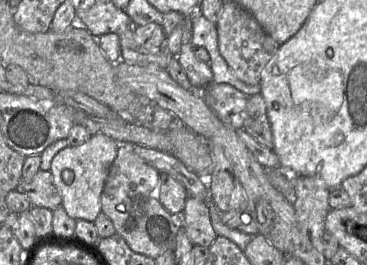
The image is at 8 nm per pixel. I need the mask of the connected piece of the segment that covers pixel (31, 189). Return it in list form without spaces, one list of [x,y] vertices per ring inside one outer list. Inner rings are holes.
[[[39,170],[30,182],[20,182],[18,191],[25,194],[32,206],[56,210],[62,206],[62,198],[54,186],[50,171]]]

